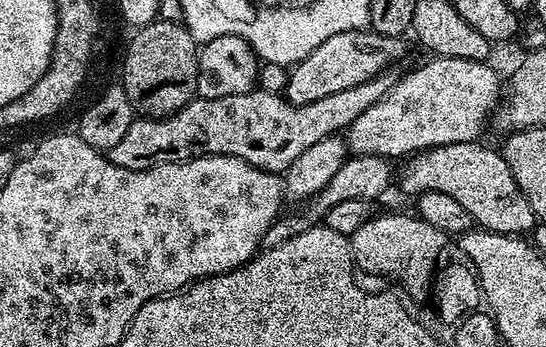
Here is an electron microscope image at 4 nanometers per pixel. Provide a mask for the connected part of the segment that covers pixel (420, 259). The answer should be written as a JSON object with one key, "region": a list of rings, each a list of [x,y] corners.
{"region":[[[385,213],[370,217],[355,234],[355,261],[369,273],[382,273],[385,277],[398,277],[408,287],[419,287],[425,281],[425,273],[429,273],[438,264],[437,256],[445,249],[447,234],[431,227],[431,223],[421,220],[416,215],[408,217],[405,213]]]}

